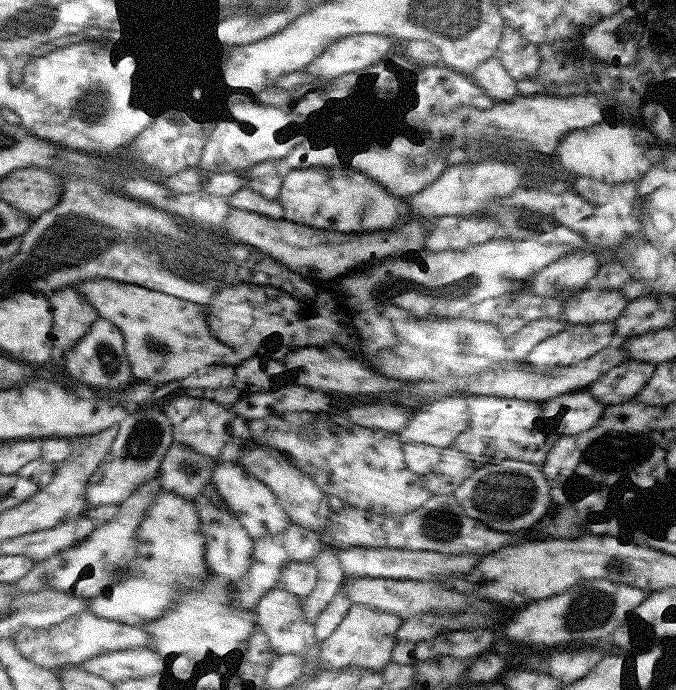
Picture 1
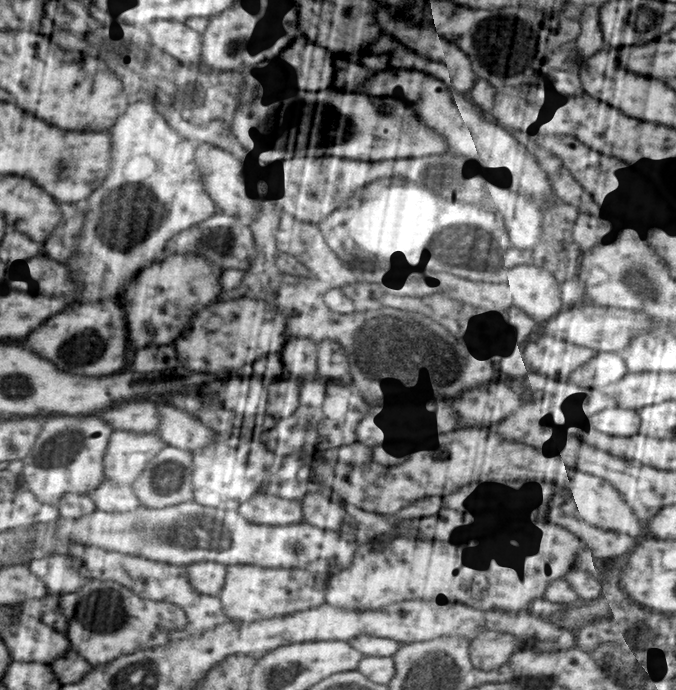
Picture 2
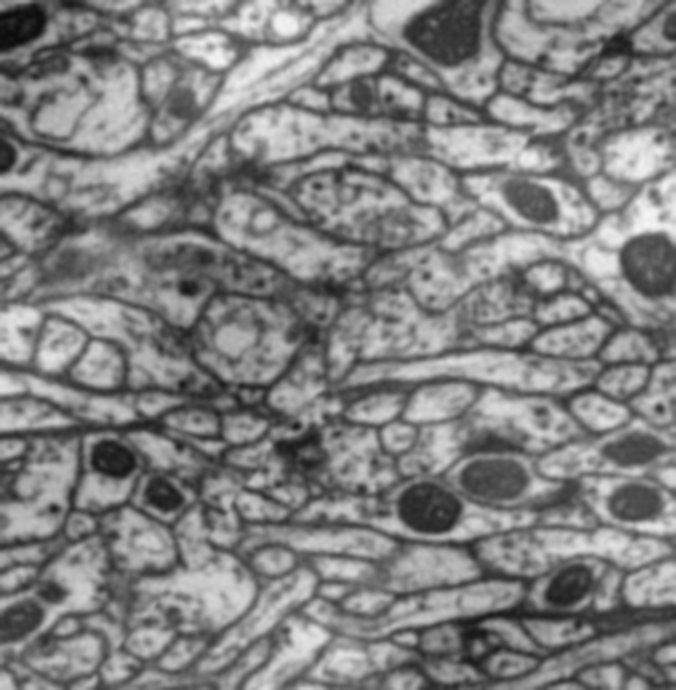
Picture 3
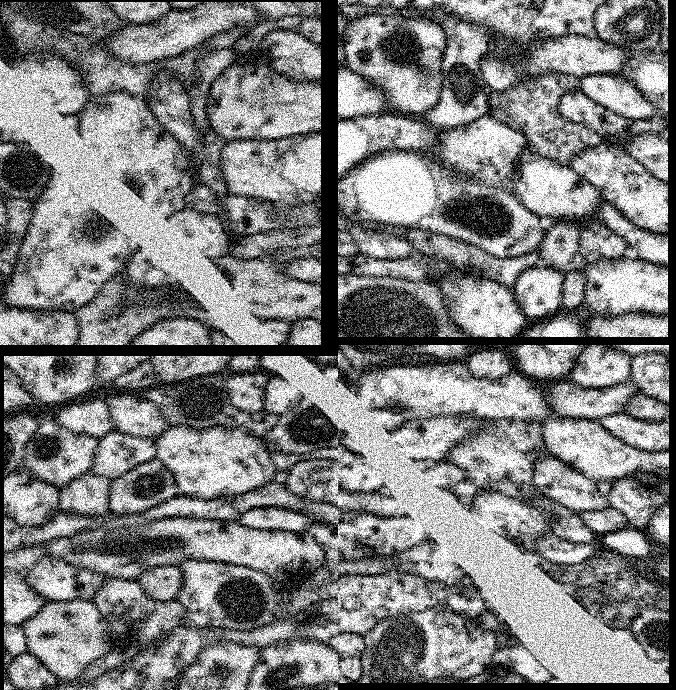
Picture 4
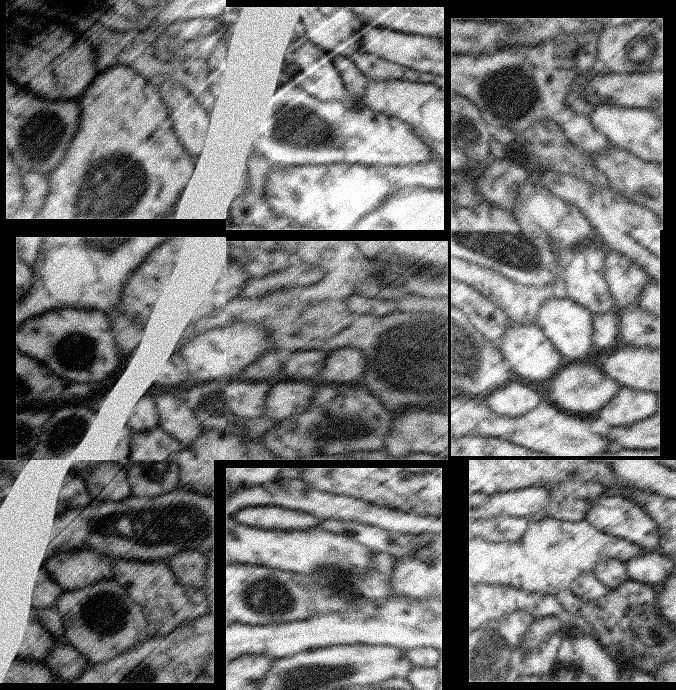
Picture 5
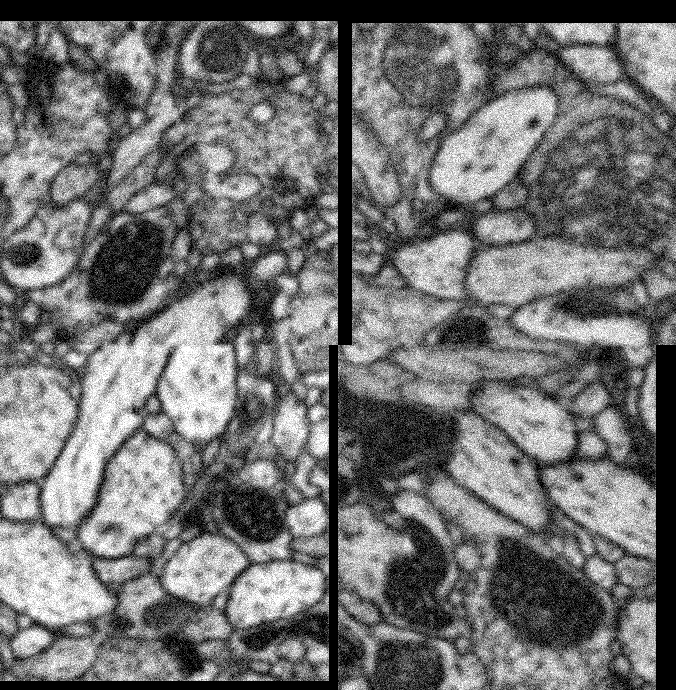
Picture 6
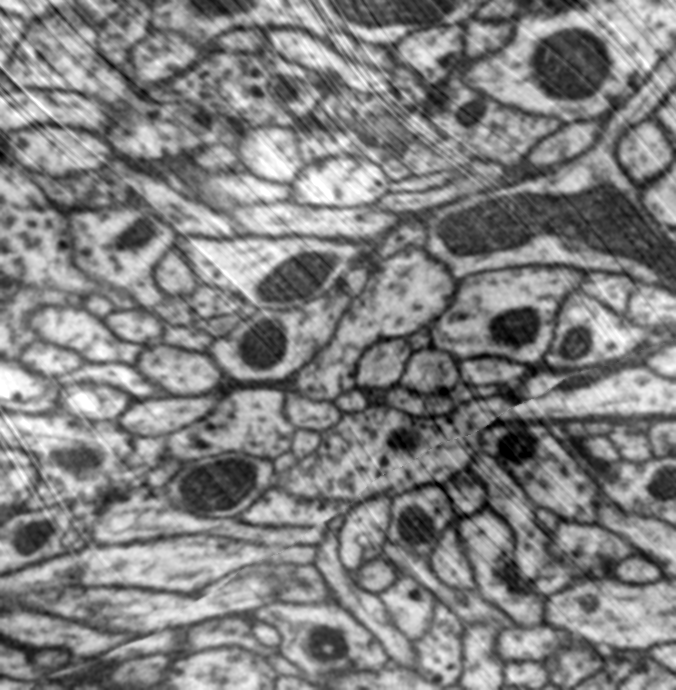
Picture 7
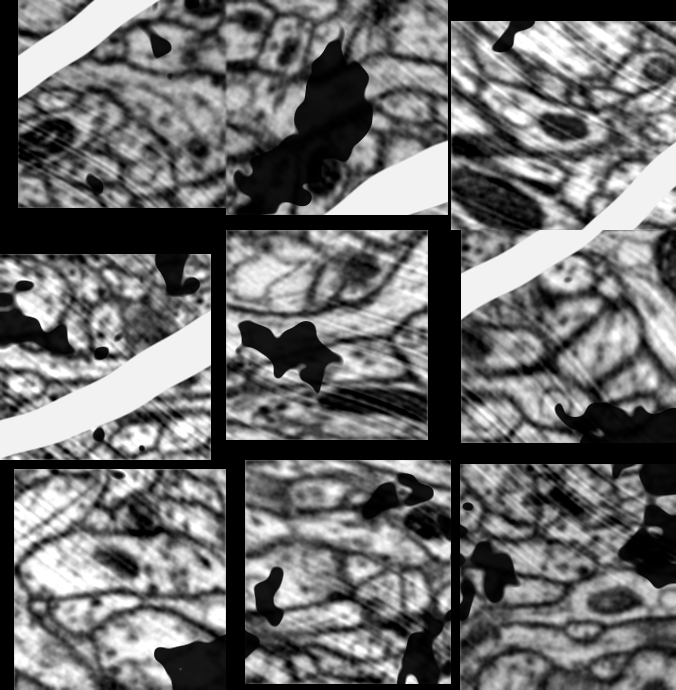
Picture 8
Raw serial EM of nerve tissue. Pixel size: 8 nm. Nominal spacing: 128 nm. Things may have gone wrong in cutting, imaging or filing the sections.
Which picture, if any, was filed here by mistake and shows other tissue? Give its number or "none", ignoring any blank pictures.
6

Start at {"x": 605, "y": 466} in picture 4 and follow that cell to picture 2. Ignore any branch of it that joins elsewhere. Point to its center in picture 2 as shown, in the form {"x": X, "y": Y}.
{"x": 664, "y": 454}

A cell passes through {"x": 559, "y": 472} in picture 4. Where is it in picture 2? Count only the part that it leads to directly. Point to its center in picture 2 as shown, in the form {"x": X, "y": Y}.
{"x": 593, "y": 500}

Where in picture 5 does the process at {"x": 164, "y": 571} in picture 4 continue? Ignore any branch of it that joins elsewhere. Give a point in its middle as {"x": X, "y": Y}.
{"x": 189, "y": 567}

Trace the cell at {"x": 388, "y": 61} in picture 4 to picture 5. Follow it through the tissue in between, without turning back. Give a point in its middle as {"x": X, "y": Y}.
{"x": 423, "y": 106}

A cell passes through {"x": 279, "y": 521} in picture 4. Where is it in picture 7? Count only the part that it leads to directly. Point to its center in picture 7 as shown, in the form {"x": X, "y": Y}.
{"x": 416, "y": 520}

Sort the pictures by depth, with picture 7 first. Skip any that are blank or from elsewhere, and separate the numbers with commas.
7, 1, 3, 8, 2, 5, 4

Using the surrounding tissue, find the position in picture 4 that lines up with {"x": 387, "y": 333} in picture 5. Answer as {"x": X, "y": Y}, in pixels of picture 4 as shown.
{"x": 354, "y": 295}

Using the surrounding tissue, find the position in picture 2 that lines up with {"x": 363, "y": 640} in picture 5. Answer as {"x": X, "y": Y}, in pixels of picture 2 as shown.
{"x": 322, "y": 633}

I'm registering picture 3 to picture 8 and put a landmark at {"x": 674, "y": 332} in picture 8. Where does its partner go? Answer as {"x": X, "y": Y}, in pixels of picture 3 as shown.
{"x": 651, "y": 323}

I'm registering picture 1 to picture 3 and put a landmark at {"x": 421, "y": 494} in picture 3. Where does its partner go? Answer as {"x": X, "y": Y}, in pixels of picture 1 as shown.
{"x": 436, "y": 511}

